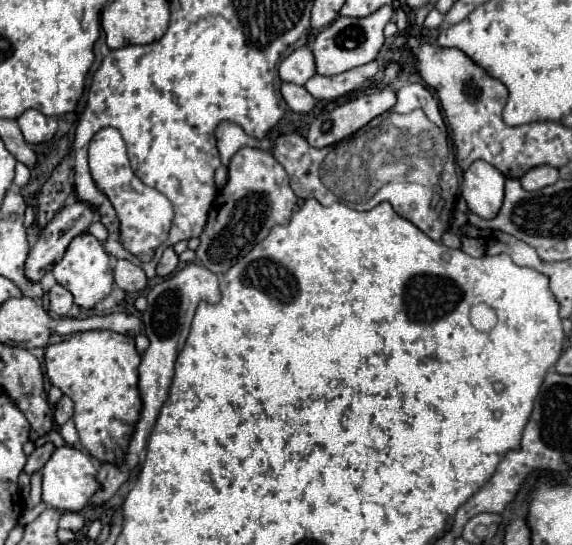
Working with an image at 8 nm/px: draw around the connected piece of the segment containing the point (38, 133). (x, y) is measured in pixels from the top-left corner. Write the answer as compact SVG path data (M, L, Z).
M35 109L25 111L17 119L17 123L21 127L21 133L23 133L25 141L27 143L33 143L33 145L53 139L53 135L57 131L57 121L53 117L45 117L43 113L39 113Z

